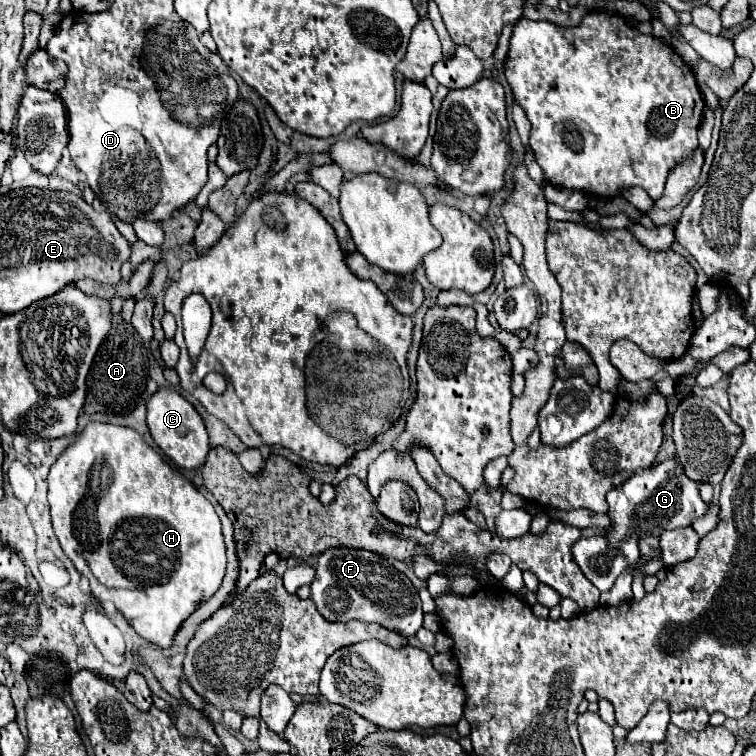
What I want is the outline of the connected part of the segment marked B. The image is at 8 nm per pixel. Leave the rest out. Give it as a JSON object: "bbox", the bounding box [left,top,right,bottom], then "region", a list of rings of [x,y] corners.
{"bbox":[504,11,706,201],"region":[[[602,11],[588,13],[580,25],[566,29],[550,21],[522,17],[512,29],[504,75],[514,91],[516,103],[532,123],[530,147],[550,185],[602,199],[618,197],[630,187],[642,187],[654,201],[658,201],[676,163],[690,159],[698,149],[698,127],[706,103],[700,89],[696,91],[696,79],[690,65],[684,63],[670,45],[652,35],[642,35],[618,15]]]}

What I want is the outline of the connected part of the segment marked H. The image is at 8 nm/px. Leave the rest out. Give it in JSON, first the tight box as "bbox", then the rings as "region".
{"bbox":[48,423,226,647],"region":[[[88,423],[84,431],[76,437],[76,441],[56,459],[56,463],[50,469],[48,475],[50,491],[48,491],[48,501],[50,501],[50,515],[52,515],[52,527],[54,533],[66,553],[66,557],[74,563],[76,571],[90,581],[90,591],[100,603],[112,603],[134,627],[134,631],[158,645],[158,647],[170,647],[172,637],[178,631],[180,623],[194,613],[194,609],[210,599],[214,591],[220,587],[224,571],[226,571],[226,547],[224,547],[224,537],[222,537],[222,527],[220,519],[212,507],[212,503],[174,467],[170,467],[134,429],[122,427],[122,425],[108,425],[108,423]]]}

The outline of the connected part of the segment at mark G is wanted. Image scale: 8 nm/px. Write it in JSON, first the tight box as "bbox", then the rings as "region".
{"bbox":[572,457,708,593],"region":[[[670,457],[658,465],[636,471],[626,483],[614,487],[606,495],[610,517],[608,533],[594,535],[590,539],[578,539],[572,547],[574,561],[602,593],[610,591],[614,581],[640,559],[640,537],[660,536],[664,531],[686,527],[708,513],[708,505],[702,501],[698,487],[700,483],[694,483],[686,471],[682,471],[678,457]]]}

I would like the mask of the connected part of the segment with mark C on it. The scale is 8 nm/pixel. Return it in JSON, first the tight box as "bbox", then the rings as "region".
{"bbox":[148,389,210,469],"region":[[[158,389],[148,401],[148,427],[156,445],[182,469],[200,469],[206,463],[210,441],[202,417],[182,395],[174,389]]]}

